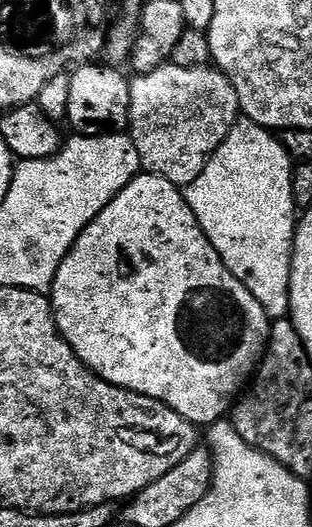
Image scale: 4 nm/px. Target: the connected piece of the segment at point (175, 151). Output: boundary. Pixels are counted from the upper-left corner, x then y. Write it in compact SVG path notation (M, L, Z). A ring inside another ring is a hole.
M172 64L155 68L150 74L138 74L130 81L131 112L129 113L128 141L135 144L144 173L163 176L171 184L182 188L191 185L195 176L207 168L211 156L227 140L231 128L241 114L241 105L237 99L231 80L223 71L212 65L199 68L179 68Z

